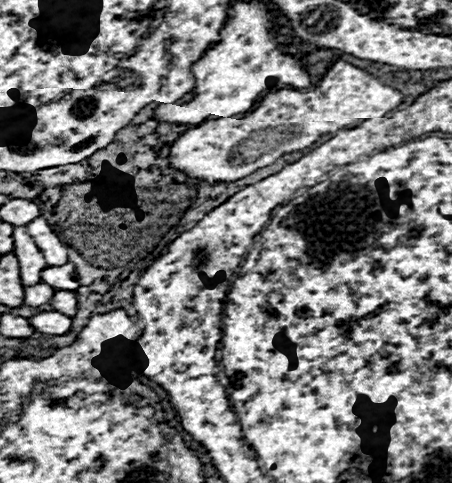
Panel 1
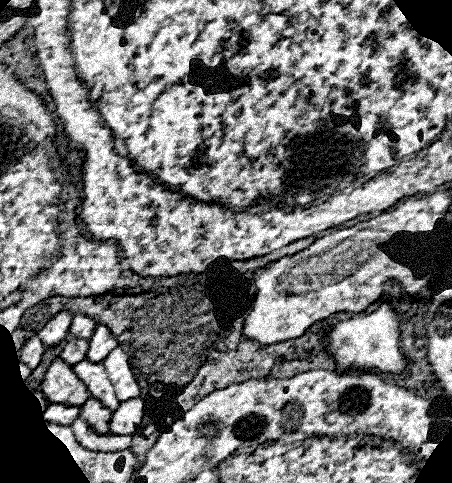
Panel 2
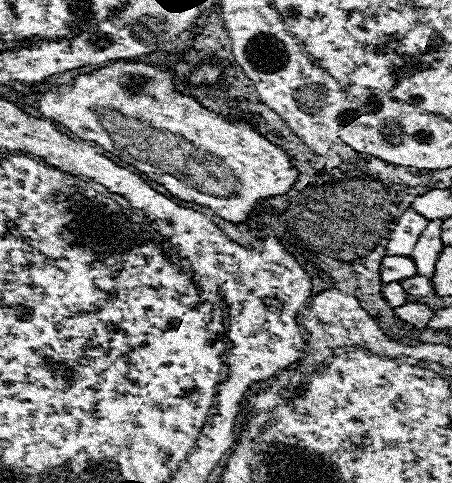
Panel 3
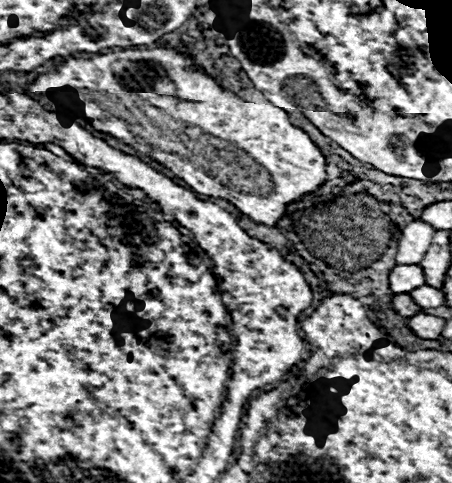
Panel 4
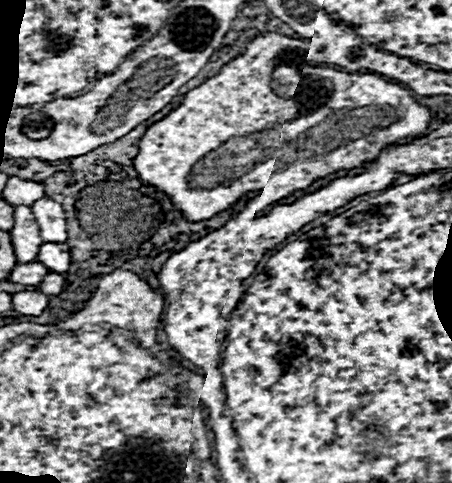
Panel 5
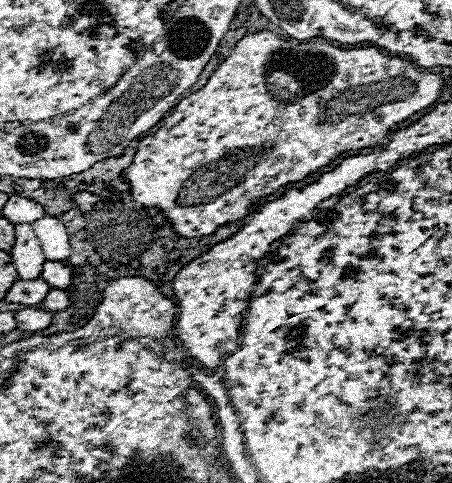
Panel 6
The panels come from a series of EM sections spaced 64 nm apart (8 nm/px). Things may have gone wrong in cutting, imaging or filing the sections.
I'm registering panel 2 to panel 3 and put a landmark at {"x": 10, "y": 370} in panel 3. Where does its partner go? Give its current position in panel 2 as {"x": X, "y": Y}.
{"x": 259, "y": 4}

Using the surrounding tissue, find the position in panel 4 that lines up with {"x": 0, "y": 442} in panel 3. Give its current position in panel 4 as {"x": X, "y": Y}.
{"x": 19, "y": 432}

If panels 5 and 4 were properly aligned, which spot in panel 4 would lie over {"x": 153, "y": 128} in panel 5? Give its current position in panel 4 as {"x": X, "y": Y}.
{"x": 320, "y": 145}

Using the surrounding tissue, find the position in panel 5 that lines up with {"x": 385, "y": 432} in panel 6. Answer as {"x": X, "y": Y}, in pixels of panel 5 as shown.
{"x": 380, "y": 446}

